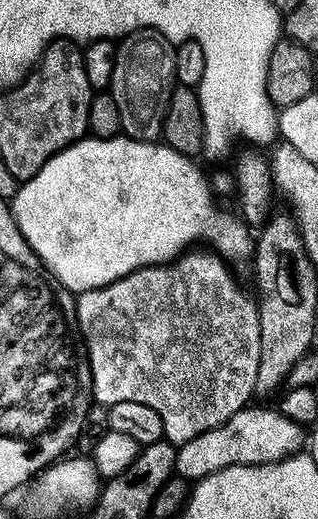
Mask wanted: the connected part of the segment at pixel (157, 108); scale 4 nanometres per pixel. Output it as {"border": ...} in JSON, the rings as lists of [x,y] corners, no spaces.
{"border":[[[141,27],[138,31],[133,31],[130,35],[123,35],[118,43],[116,53],[116,69],[112,72],[108,93],[116,101],[120,109],[120,121],[122,122],[121,134],[127,139],[152,143],[162,139],[164,129],[164,117],[166,116],[166,106],[170,103],[170,93],[176,86],[174,74],[176,73],[176,57],[174,52],[175,44],[164,37],[154,27]]]}

